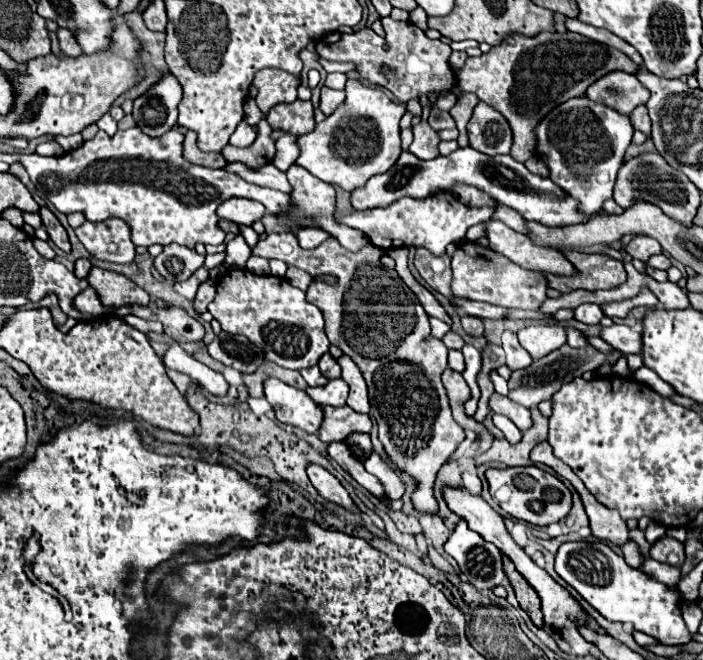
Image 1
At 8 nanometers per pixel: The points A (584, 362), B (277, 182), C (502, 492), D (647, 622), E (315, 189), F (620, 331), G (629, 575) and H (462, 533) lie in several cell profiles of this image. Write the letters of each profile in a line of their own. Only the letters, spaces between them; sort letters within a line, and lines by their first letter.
A
B
C
D G
E
F
H

